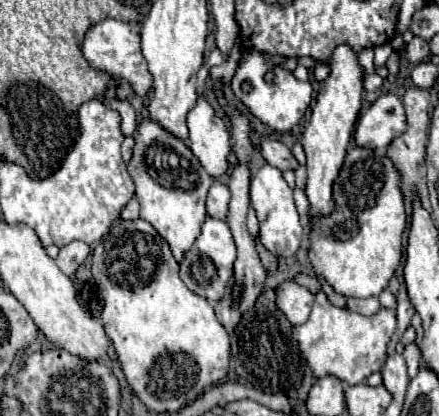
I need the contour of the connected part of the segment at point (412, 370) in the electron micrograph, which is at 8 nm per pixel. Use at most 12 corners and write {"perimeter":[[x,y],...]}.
{"perimeter":[[409,343],[403,351],[409,375],[417,375],[421,351],[417,343]]}

